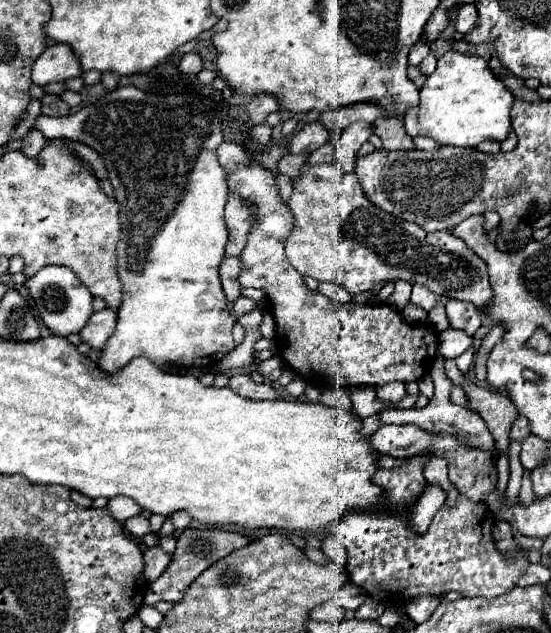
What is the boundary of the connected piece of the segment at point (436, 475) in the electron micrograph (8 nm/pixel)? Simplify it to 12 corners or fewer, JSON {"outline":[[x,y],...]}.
{"outline":[[433,457],[424,466],[430,484],[448,492],[446,504],[454,506],[458,490],[448,478],[448,462]]}

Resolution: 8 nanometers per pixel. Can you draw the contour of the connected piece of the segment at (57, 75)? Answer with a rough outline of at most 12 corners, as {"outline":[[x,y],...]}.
{"outline":[[52,44],[34,62],[32,82],[82,76],[68,44]]}

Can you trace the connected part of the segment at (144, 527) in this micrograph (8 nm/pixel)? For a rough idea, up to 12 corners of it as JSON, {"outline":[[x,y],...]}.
{"outline":[[144,516],[128,518],[124,522],[132,536],[144,538],[150,522]]}

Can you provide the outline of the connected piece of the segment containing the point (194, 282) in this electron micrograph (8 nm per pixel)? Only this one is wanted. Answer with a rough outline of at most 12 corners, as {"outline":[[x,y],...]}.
{"outline":[[108,92],[48,140],[120,204],[96,362],[214,366],[236,344],[220,104]]}

